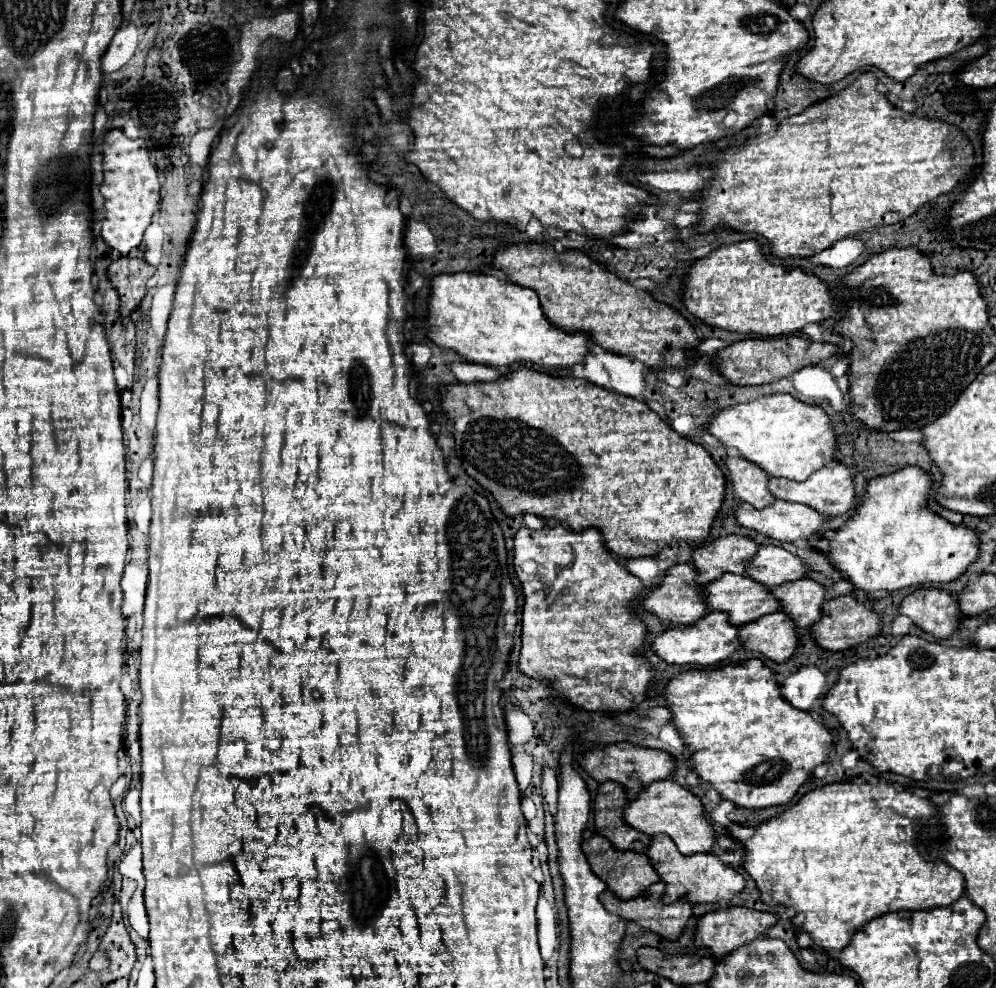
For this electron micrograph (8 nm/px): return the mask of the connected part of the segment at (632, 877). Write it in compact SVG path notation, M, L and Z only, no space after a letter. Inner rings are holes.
M598 834L592 836L590 840L582 842L582 852L586 854L590 868L594 870L594 874L608 886L608 890L612 890L616 894L616 898L620 900L630 900L636 898L640 894L644 894L644 890L658 882L658 874L656 870L650 866L648 856L646 854L638 854L638 852L618 852L612 848L612 844L606 838L600 838Z

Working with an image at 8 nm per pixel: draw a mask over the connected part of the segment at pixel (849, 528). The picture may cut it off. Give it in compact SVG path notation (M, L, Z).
M902 468L876 476L848 518L830 540L828 560L864 592L900 590L926 582L952 582L976 560L976 534L932 514L926 506L932 480L920 468Z

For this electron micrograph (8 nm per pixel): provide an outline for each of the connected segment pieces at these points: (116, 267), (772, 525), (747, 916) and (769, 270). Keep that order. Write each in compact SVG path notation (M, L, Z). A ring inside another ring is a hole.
M124 256L112 262L106 274L120 298L118 312L122 316L130 316L130 312L136 310L140 300L146 296L146 282L154 276L154 268L148 266L142 258Z
M780 500L772 502L762 510L756 510L754 506L748 504L740 504L734 510L734 516L738 526L756 530L780 542L794 542L800 538L808 538L828 520L826 516L816 514L808 506Z
M724 908L724 910L714 910L704 914L694 932L694 946L696 948L706 948L714 958L722 958L724 954L730 954L732 948L736 950L740 944L748 944L756 938L760 938L770 926L776 924L776 916L770 912L758 912L758 910L748 910L748 908Z
M756 240L720 246L708 256L694 260L686 272L682 302L690 314L708 326L760 336L798 332L804 324L834 316L840 306L816 276L800 268L792 270L766 262Z

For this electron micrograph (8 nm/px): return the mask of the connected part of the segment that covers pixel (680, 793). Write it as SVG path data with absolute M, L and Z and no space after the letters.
M658 780L646 786L636 800L626 804L624 822L628 822L630 828L644 834L668 834L680 850L680 854L688 856L696 852L708 852L714 844L714 830L712 824L706 820L700 798L694 796L690 790L682 788L680 784L676 784L674 780Z

